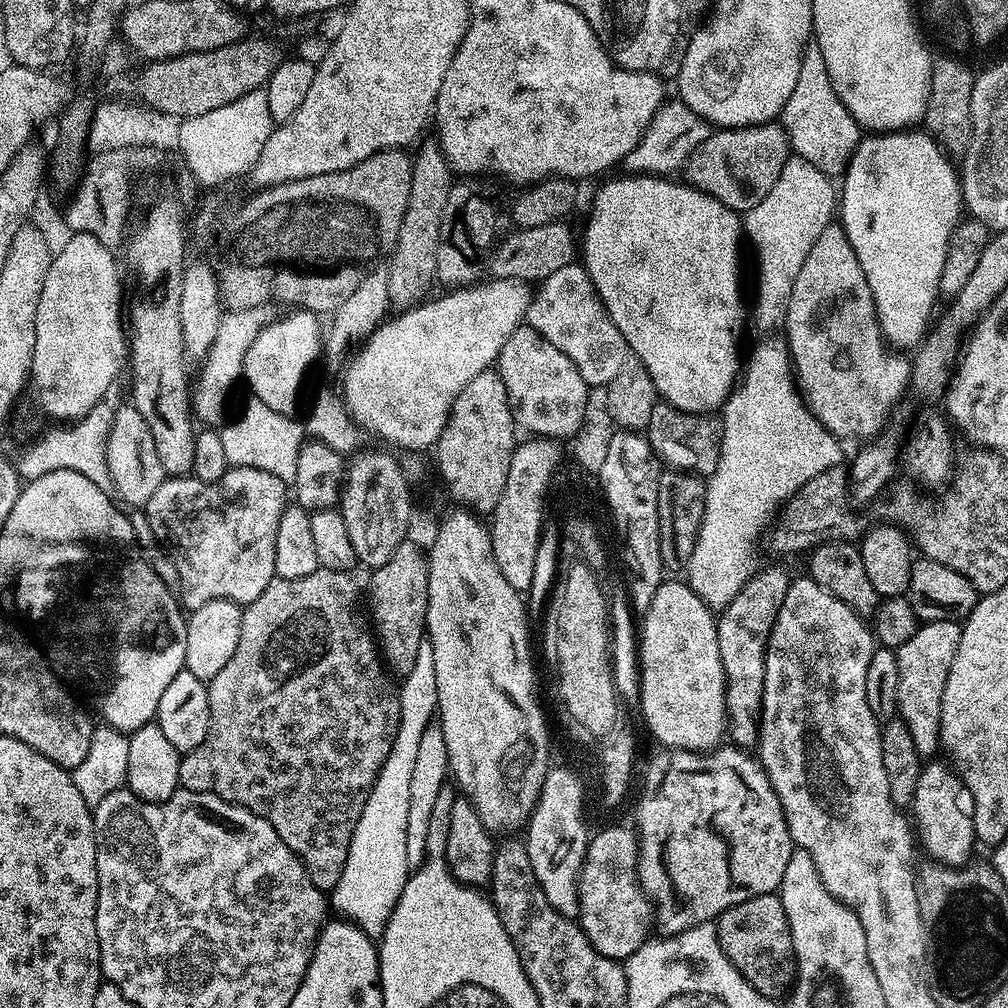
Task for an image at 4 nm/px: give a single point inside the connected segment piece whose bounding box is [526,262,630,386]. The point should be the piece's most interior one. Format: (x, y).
(567, 311)

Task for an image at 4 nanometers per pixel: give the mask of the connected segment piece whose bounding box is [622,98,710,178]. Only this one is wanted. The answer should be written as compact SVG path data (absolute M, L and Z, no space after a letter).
M679 98L667 99L654 114L638 146L634 146L634 150L630 150L628 156L622 161L623 167L628 167L625 169L632 174L671 177L683 169L690 154L694 154L694 150L698 150L698 146L706 142L708 135L710 135L710 125L701 116L694 114Z

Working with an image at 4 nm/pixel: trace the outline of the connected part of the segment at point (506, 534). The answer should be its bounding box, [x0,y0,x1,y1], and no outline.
[490,438,557,594]

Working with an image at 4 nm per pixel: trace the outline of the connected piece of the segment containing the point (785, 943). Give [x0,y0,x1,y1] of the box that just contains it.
[715,894,796,998]

